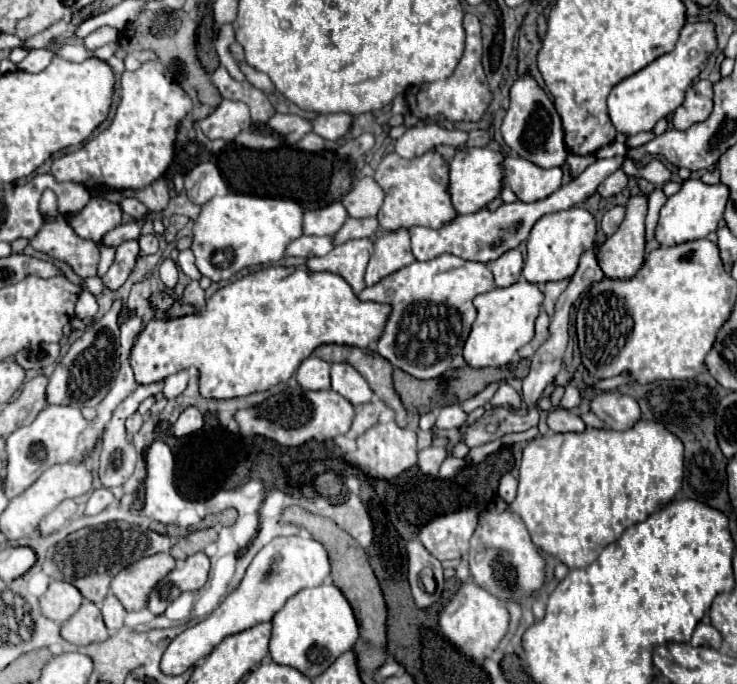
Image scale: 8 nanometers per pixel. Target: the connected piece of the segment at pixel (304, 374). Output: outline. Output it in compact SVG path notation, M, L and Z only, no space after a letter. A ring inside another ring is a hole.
M310 356L298 366L296 380L306 390L328 390L330 388L330 364L316 356Z

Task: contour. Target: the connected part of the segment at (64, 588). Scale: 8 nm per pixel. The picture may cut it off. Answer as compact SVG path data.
M52 582L40 598L40 610L48 620L66 622L82 604L82 594L68 582Z

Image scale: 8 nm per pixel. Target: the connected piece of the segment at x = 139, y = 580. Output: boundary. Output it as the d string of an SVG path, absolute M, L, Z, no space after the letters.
M170 554L142 558L118 572L110 584L110 590L126 610L142 610L146 608L146 600L154 584L162 580L174 566L176 560Z

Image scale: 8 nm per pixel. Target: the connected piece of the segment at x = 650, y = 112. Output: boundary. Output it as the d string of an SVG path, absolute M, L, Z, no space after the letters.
M686 22L680 30L678 44L672 52L656 58L652 64L642 68L640 72L624 78L616 84L608 96L608 112L610 120L618 132L624 136L632 136L644 130L652 130L660 118L670 116L684 100L686 88L698 78L704 70L708 56L716 50L716 30L712 22Z

